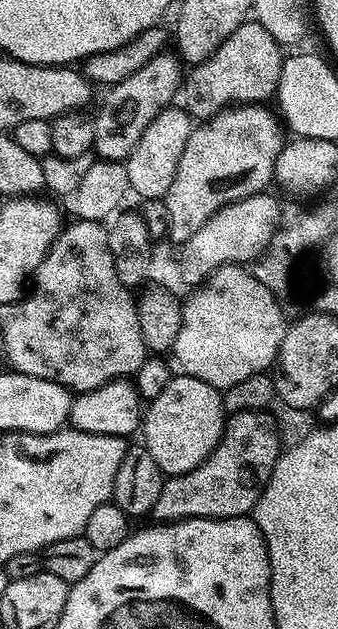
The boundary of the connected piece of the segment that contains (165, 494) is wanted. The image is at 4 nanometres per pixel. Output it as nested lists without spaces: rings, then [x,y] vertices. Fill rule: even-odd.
[[[242,411],[225,420],[220,442],[198,467],[169,476],[151,516],[157,522],[181,521],[187,517],[243,517],[255,510],[272,468],[280,458],[280,425],[272,411]]]

